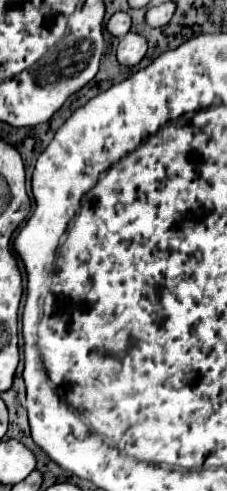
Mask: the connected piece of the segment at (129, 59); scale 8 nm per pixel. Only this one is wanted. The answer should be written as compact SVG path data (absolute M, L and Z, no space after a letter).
M127 32L117 46L117 60L123 66L137 66L147 52L147 40L141 34Z

